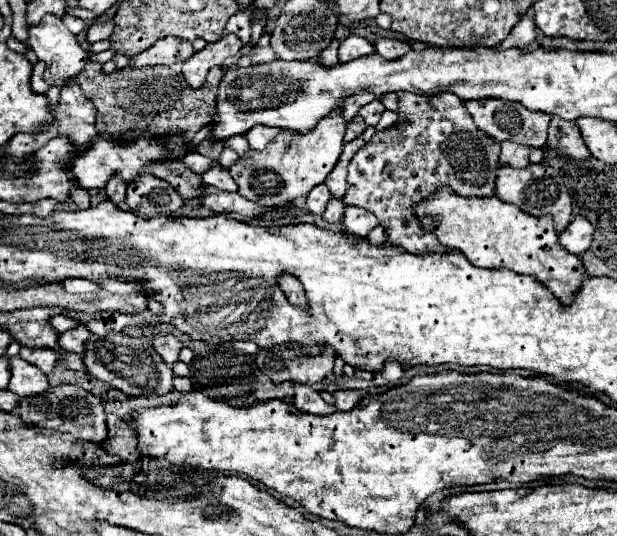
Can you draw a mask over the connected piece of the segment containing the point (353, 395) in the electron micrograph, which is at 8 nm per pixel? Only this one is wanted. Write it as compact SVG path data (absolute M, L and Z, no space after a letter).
M338 390L338 392L334 392L336 408L348 412L348 410L352 410L364 396L368 396L366 390Z

